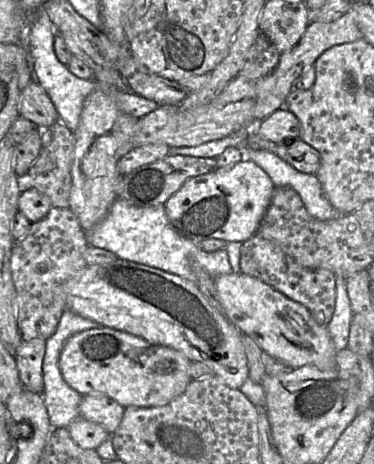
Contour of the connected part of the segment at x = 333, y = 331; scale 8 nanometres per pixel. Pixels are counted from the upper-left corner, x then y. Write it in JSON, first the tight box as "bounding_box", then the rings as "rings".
{"bounding_box":[326,273,354,351],"rings":[[[335,273],[336,302],[333,316],[326,328],[337,351],[347,348],[350,324],[354,315],[343,276]]]}

